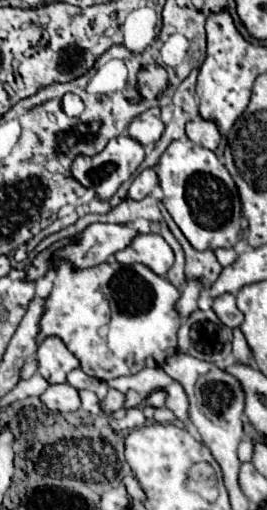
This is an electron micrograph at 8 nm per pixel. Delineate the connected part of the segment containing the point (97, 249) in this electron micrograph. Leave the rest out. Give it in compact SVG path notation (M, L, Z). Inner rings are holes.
M93 223L79 235L79 243L57 251L53 261L67 259L79 269L95 267L125 249L137 235L139 231L125 223Z

